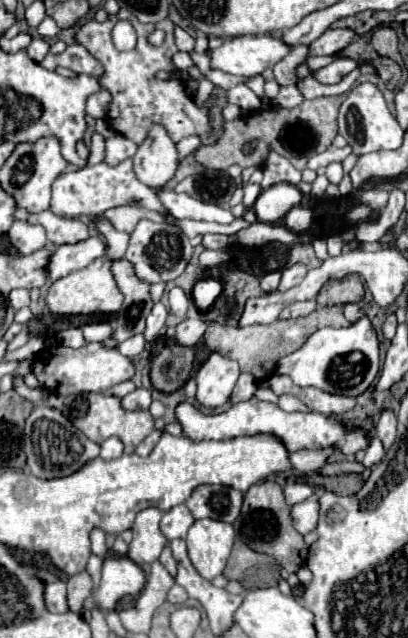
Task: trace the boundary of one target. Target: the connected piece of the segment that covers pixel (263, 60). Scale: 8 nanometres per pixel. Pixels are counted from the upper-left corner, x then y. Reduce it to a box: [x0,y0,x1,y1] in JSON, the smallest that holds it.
[208,36,292,76]

